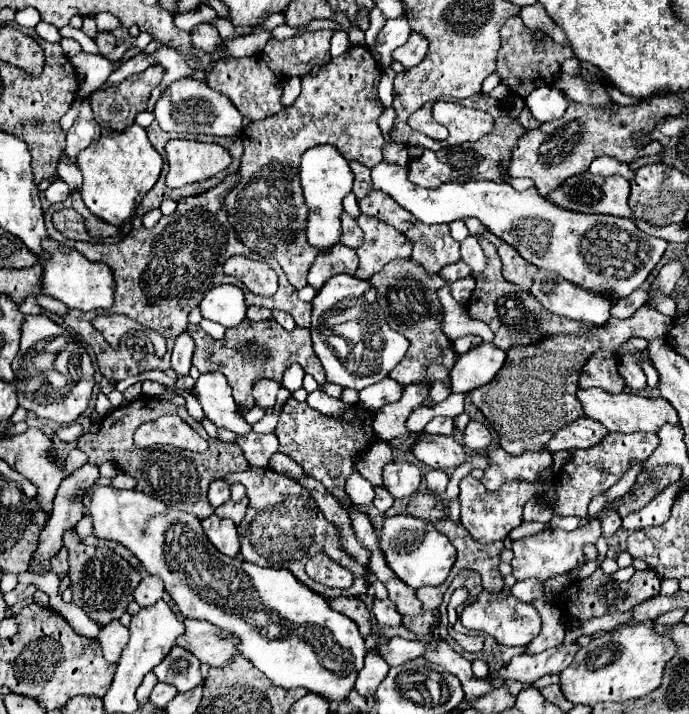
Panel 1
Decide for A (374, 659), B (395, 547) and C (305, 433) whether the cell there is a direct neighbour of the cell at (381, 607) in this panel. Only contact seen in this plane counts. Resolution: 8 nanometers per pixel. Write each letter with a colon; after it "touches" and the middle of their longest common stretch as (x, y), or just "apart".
A: apart
B: apart
C: touches (395, 606)

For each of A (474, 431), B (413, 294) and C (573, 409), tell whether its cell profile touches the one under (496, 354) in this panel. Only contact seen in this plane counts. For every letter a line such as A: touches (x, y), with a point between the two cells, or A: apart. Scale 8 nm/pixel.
A: apart
B: touches (451, 371)
C: touches (493, 377)

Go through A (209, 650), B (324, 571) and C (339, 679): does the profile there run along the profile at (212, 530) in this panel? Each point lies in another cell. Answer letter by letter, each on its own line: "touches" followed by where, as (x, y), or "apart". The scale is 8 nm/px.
A: apart
B: apart
C: touches (213, 544)

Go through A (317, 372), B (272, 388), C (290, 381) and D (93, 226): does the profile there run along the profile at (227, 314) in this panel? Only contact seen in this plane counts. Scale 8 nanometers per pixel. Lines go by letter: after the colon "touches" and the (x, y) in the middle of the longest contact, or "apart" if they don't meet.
A: touches (237, 325)
B: apart
C: apart
D: touches (211, 289)

